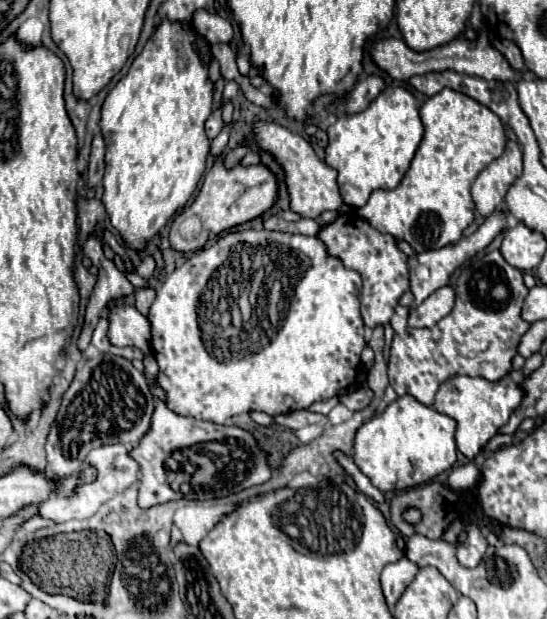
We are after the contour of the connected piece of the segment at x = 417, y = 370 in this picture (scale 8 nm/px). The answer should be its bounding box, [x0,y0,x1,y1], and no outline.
[389,251,529,405]

